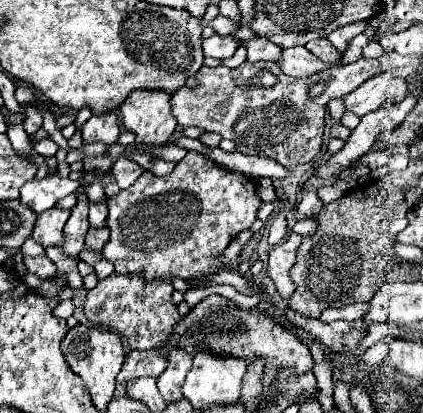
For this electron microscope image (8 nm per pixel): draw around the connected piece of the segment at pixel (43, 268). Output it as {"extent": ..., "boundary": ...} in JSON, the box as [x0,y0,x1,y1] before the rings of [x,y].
{"extent":[23,255,57,279],"boundary":[[[39,255],[39,257],[25,257],[25,259],[23,259],[23,263],[25,263],[25,267],[27,267],[27,271],[29,271],[29,273],[35,273],[35,275],[37,275],[37,277],[41,277],[41,279],[45,279],[45,277],[53,275],[53,271],[57,271],[55,263],[53,263],[47,255]]]}

